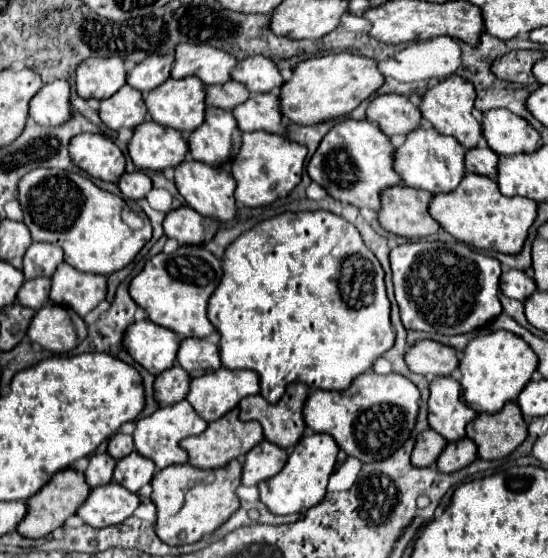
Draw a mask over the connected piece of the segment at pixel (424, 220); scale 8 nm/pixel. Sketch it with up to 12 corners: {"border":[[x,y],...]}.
{"border":[[380,192],[380,226],[402,238],[436,234],[430,192]]}

